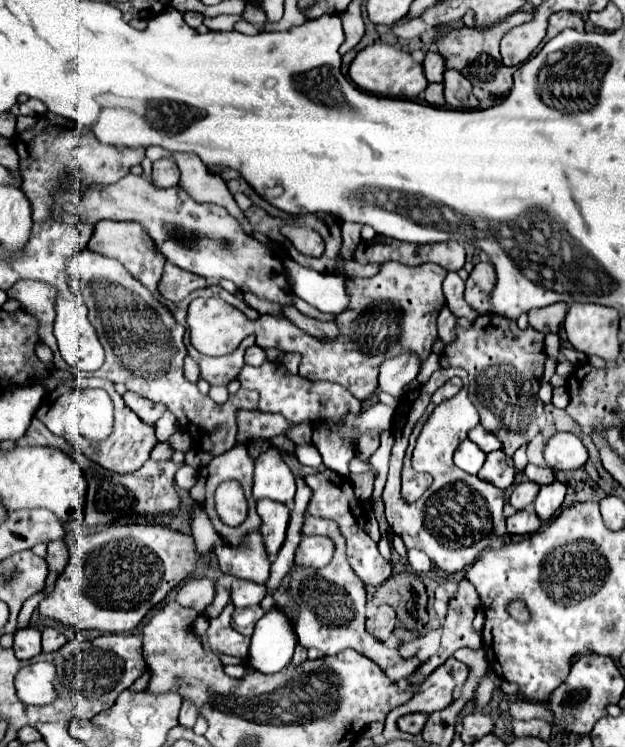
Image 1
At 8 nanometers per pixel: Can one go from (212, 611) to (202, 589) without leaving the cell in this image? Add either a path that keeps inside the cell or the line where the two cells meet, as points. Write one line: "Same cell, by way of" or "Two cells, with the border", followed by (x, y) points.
Two cells, with the border (205, 613), (205, 610), (211, 605), (211, 602), (213, 602), (214, 600), (216, 581)

